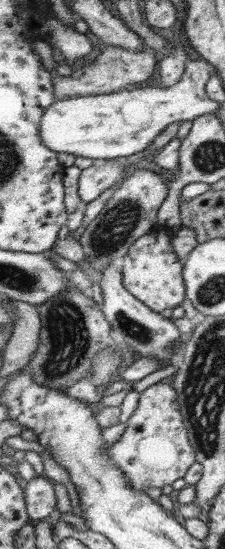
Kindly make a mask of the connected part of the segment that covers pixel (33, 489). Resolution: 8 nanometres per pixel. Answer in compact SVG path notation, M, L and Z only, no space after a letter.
M35 477L28 481L24 491L30 520L45 520L51 518L57 508L57 492L54 482L47 477Z

